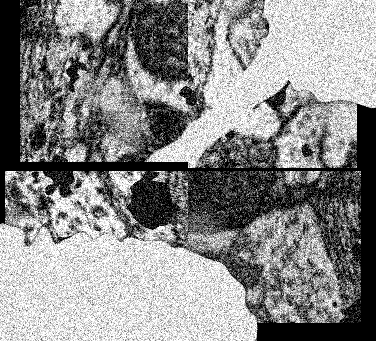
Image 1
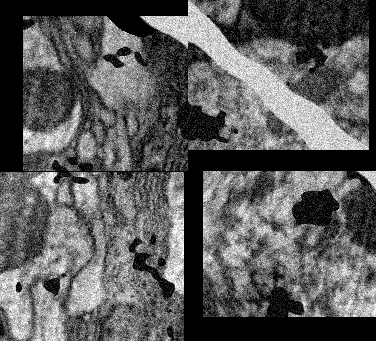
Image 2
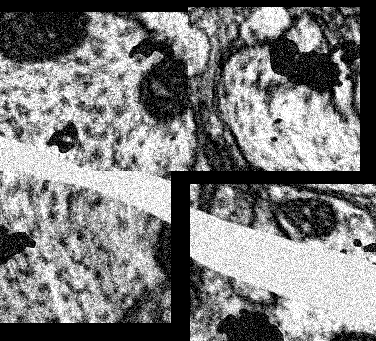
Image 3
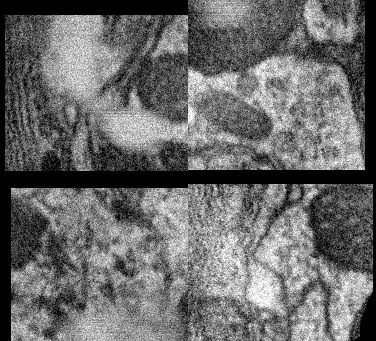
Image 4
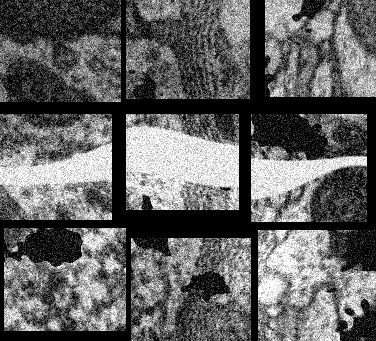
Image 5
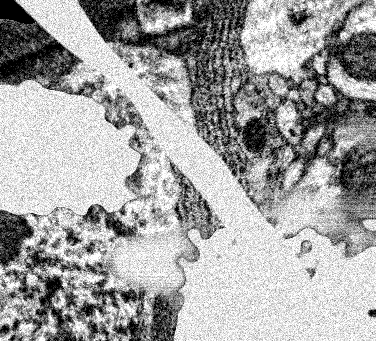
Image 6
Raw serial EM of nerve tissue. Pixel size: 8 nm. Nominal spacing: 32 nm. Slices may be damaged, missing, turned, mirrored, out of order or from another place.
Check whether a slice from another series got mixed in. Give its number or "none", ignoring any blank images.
3

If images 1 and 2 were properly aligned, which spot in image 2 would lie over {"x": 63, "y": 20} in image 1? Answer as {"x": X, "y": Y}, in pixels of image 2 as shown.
{"x": 142, "y": 85}

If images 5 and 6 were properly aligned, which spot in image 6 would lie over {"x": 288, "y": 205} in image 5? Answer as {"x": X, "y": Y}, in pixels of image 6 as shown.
{"x": 314, "y": 162}

